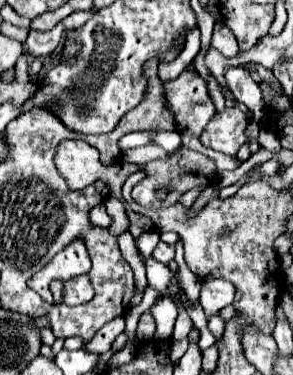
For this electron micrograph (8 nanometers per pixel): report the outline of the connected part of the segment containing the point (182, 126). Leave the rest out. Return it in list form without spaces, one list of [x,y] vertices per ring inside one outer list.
[[[186,69],[178,79],[164,83],[164,91],[166,91],[166,101],[168,101],[168,105],[170,105],[170,111],[172,111],[174,117],[176,117],[176,131],[182,135],[184,147],[194,149],[194,151],[200,151],[200,153],[213,160],[218,172],[235,170],[240,165],[236,156],[233,156],[232,159],[231,156],[224,153],[206,149],[206,147],[200,143],[200,135],[202,135],[204,127],[208,125],[208,121],[210,121],[210,119],[214,117],[214,113],[216,113],[216,107],[214,107],[214,103],[212,103],[210,93],[208,93],[206,81],[200,77],[200,73],[198,73],[198,71],[190,73],[190,71]]]

